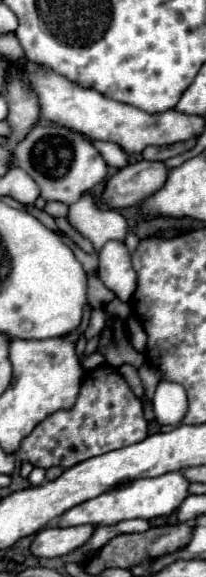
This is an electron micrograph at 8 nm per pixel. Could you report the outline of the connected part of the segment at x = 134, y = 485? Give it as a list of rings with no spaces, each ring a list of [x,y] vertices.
[[[171,471],[153,479],[137,479],[131,481],[123,487],[111,489],[107,493],[101,493],[95,499],[83,501],[75,505],[73,509],[65,511],[57,519],[57,527],[77,527],[77,525],[115,525],[119,521],[127,519],[157,519],[157,517],[167,517],[171,515],[185,499],[189,497],[189,481],[181,471]]]

